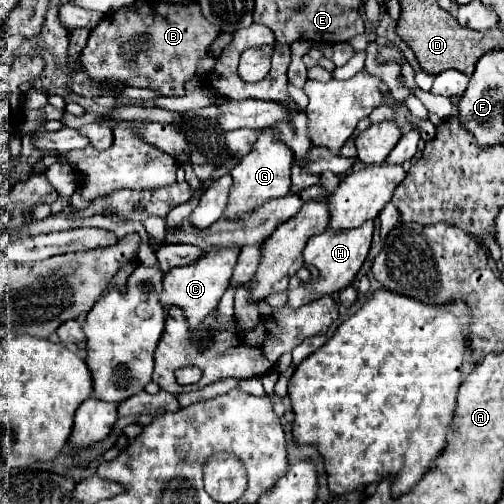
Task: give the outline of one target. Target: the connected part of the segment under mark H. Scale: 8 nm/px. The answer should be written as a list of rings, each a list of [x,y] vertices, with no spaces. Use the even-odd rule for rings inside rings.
[[[365,221],[361,227],[349,229],[349,231],[325,229],[323,233],[311,237],[303,251],[303,261],[305,261],[303,267],[317,269],[317,277],[305,285],[299,281],[299,277],[291,277],[289,289],[287,289],[287,307],[291,307],[291,309],[303,307],[303,303],[311,303],[323,295],[333,295],[333,293],[345,289],[347,285],[351,285],[355,281],[363,261],[367,259],[367,253],[371,247],[371,237],[373,237],[373,221]]]

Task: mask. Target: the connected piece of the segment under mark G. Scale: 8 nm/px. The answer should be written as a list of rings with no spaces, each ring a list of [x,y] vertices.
[[[263,129],[255,149],[243,157],[243,161],[239,165],[233,167],[231,177],[233,177],[233,187],[229,193],[229,205],[223,213],[223,217],[227,221],[241,221],[247,213],[259,209],[261,205],[265,205],[269,199],[277,199],[277,197],[285,197],[291,189],[291,163],[293,163],[293,153],[291,149],[277,141],[271,129]]]

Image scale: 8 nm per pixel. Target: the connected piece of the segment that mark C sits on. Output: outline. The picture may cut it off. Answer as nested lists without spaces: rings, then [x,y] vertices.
[[[225,247],[221,251],[207,251],[207,255],[201,257],[199,261],[185,267],[175,267],[171,269],[171,273],[165,273],[163,291],[159,297],[163,303],[163,309],[169,309],[171,305],[179,307],[183,315],[187,315],[189,327],[195,329],[219,305],[219,299],[229,287],[229,277],[237,263],[237,255],[239,255],[237,247]]]

